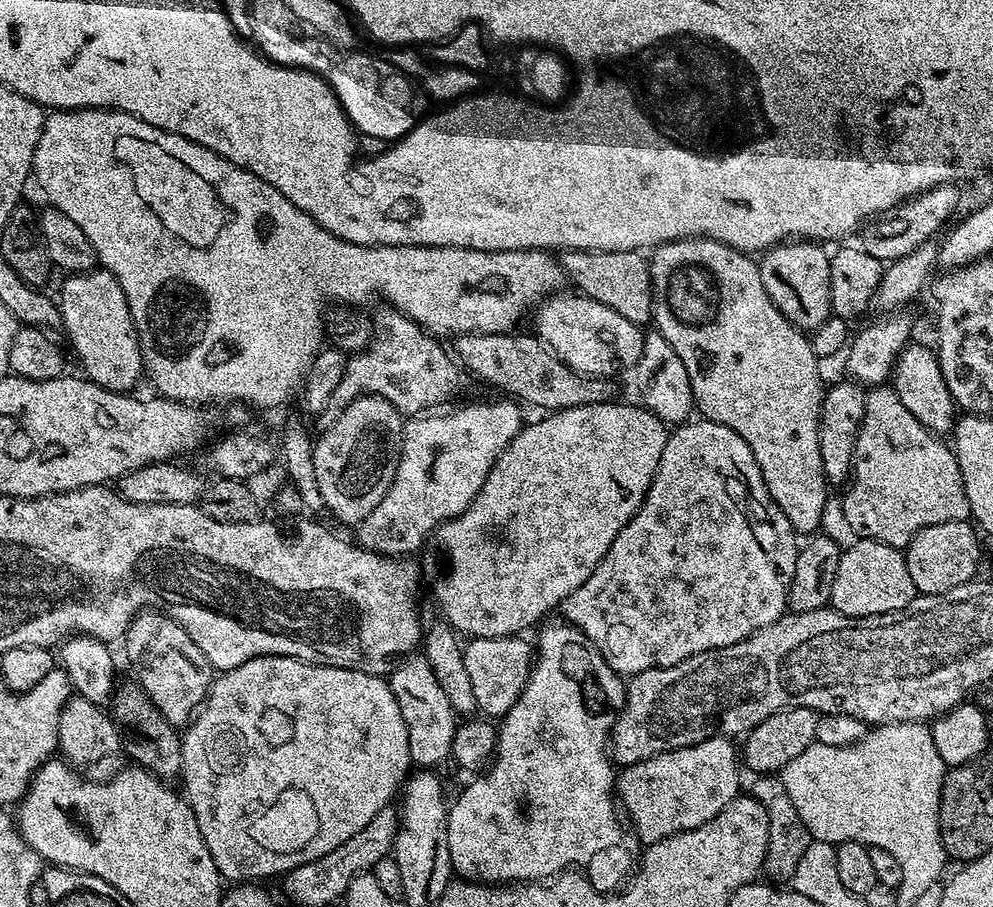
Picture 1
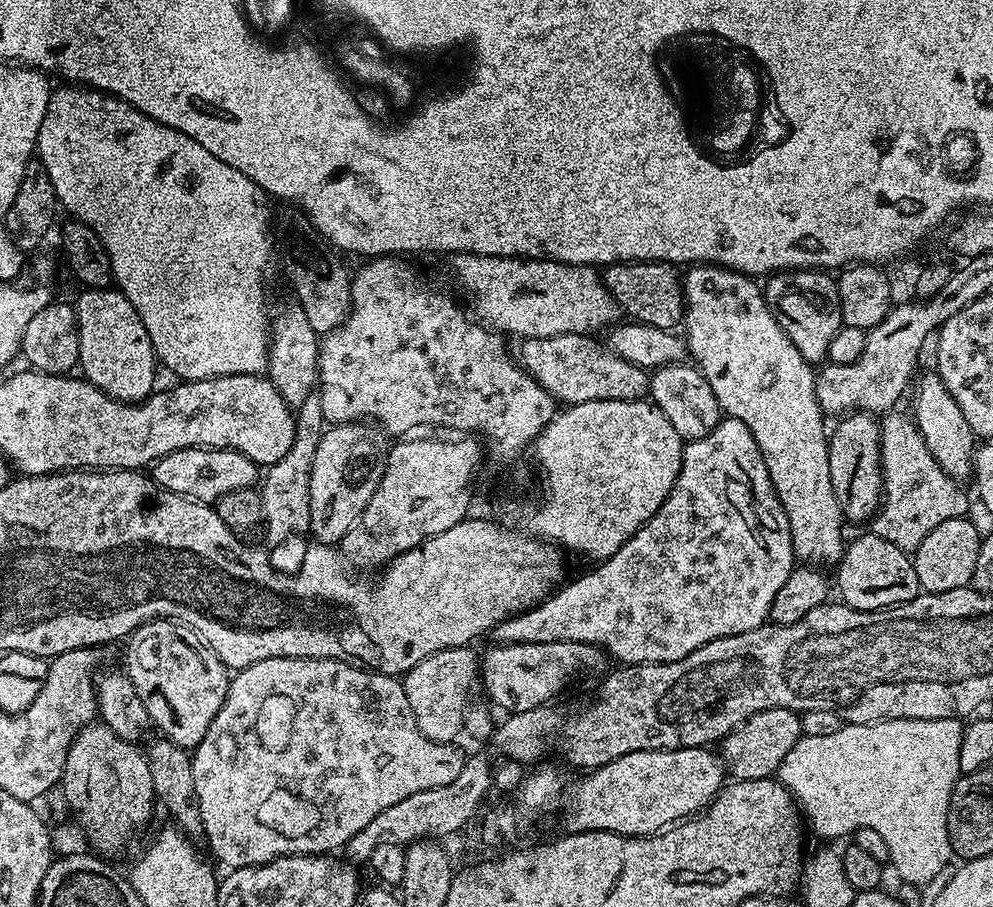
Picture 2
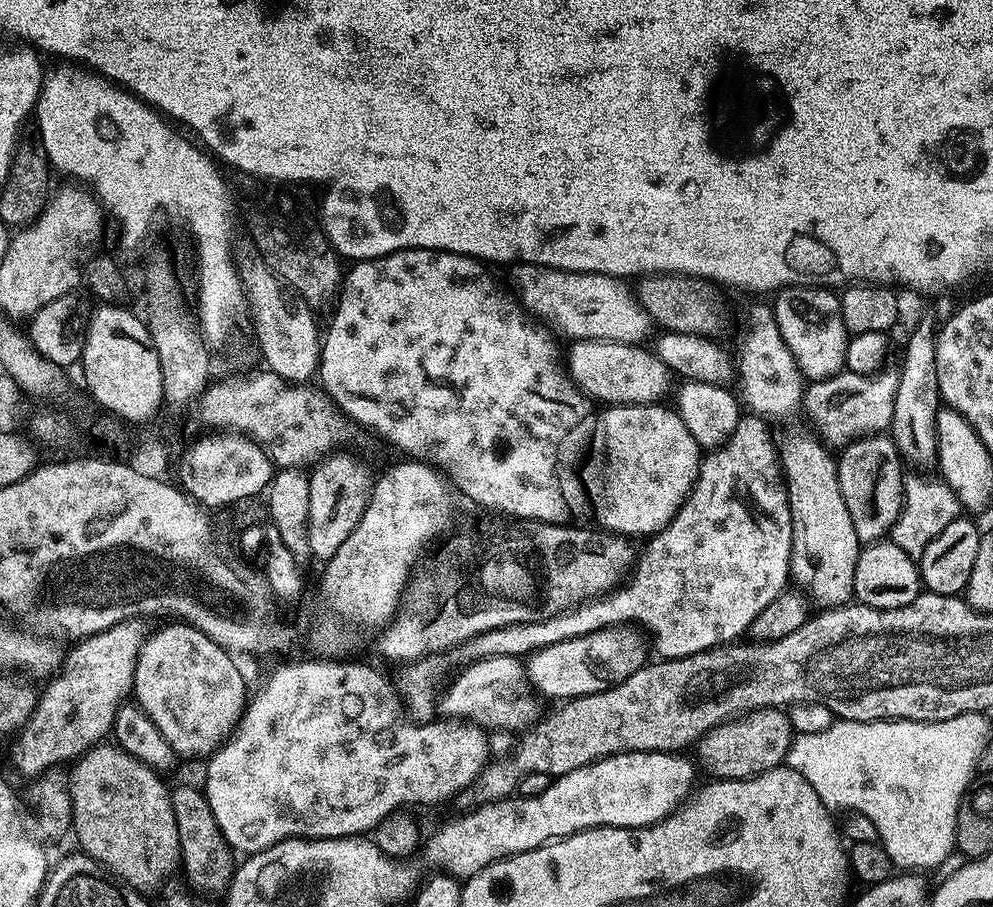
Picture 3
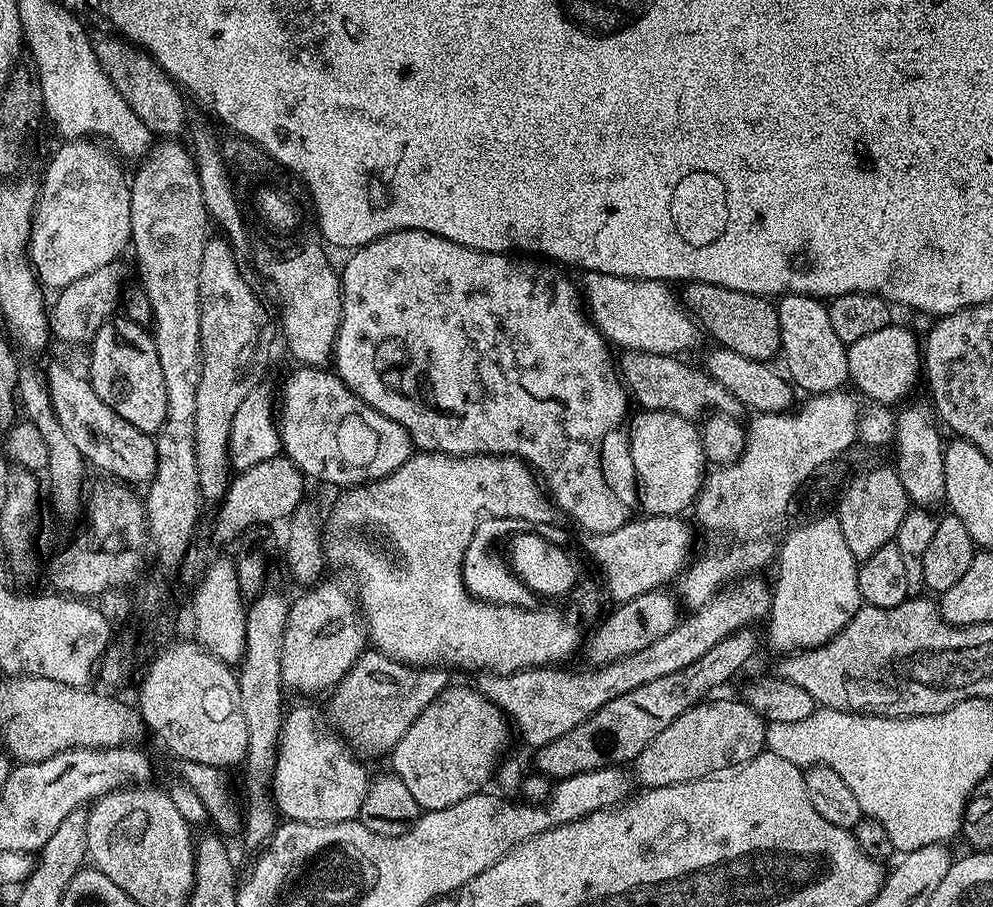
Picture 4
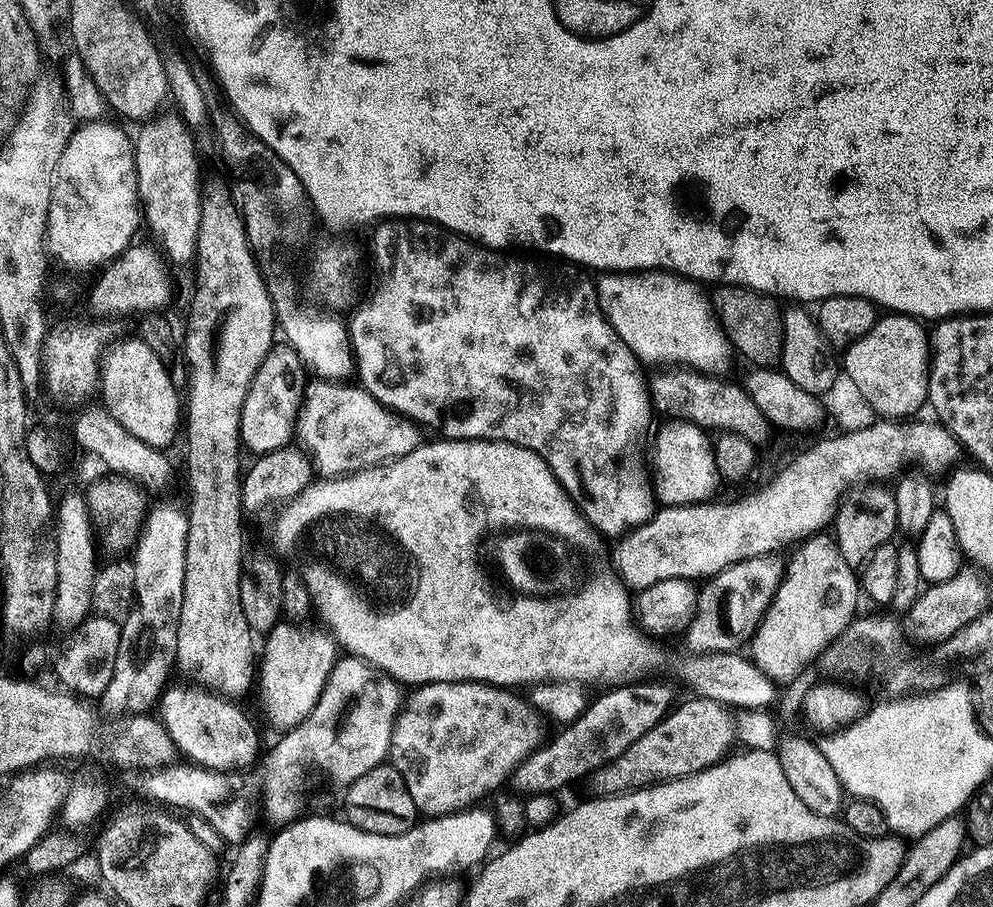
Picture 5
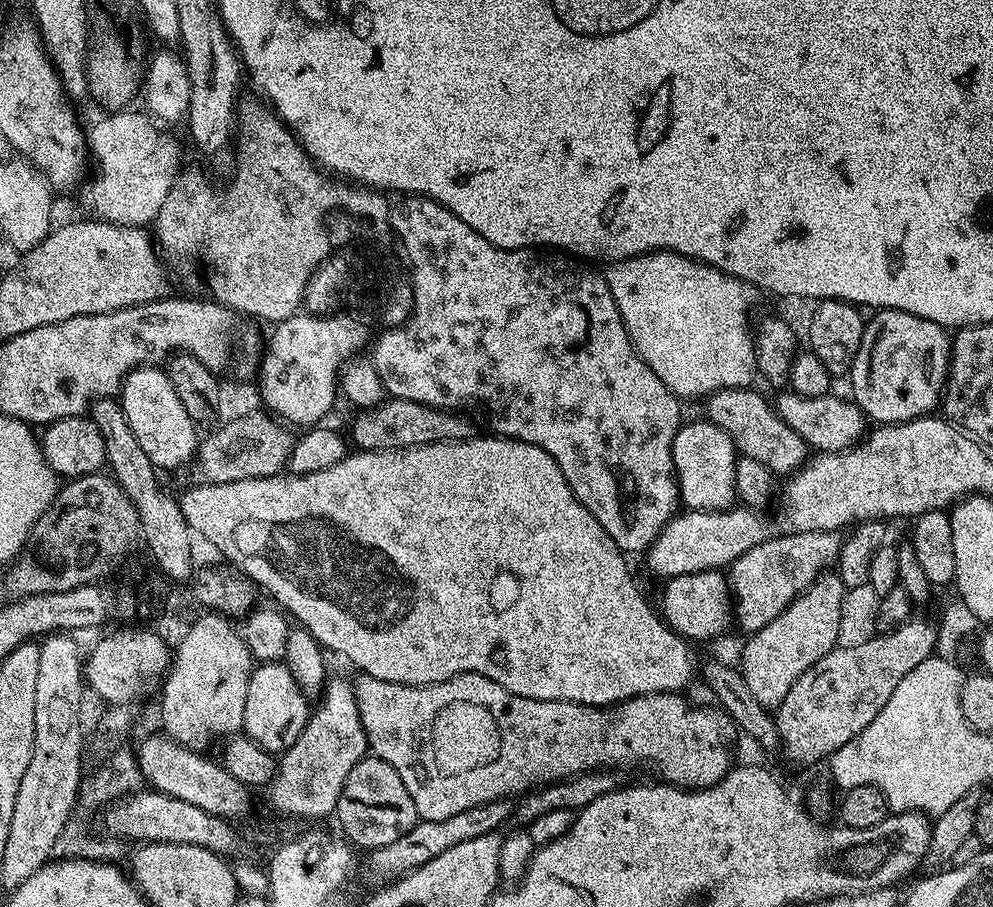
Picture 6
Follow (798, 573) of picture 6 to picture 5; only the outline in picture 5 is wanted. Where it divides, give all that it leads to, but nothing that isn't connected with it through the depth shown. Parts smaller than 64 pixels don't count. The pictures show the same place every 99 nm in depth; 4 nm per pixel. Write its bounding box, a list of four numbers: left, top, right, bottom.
[686,554,786,653]

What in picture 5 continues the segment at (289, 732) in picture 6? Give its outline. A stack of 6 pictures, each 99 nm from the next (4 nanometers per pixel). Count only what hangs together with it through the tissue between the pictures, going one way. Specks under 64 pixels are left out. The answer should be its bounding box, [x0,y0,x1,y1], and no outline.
[258,622,338,734]

